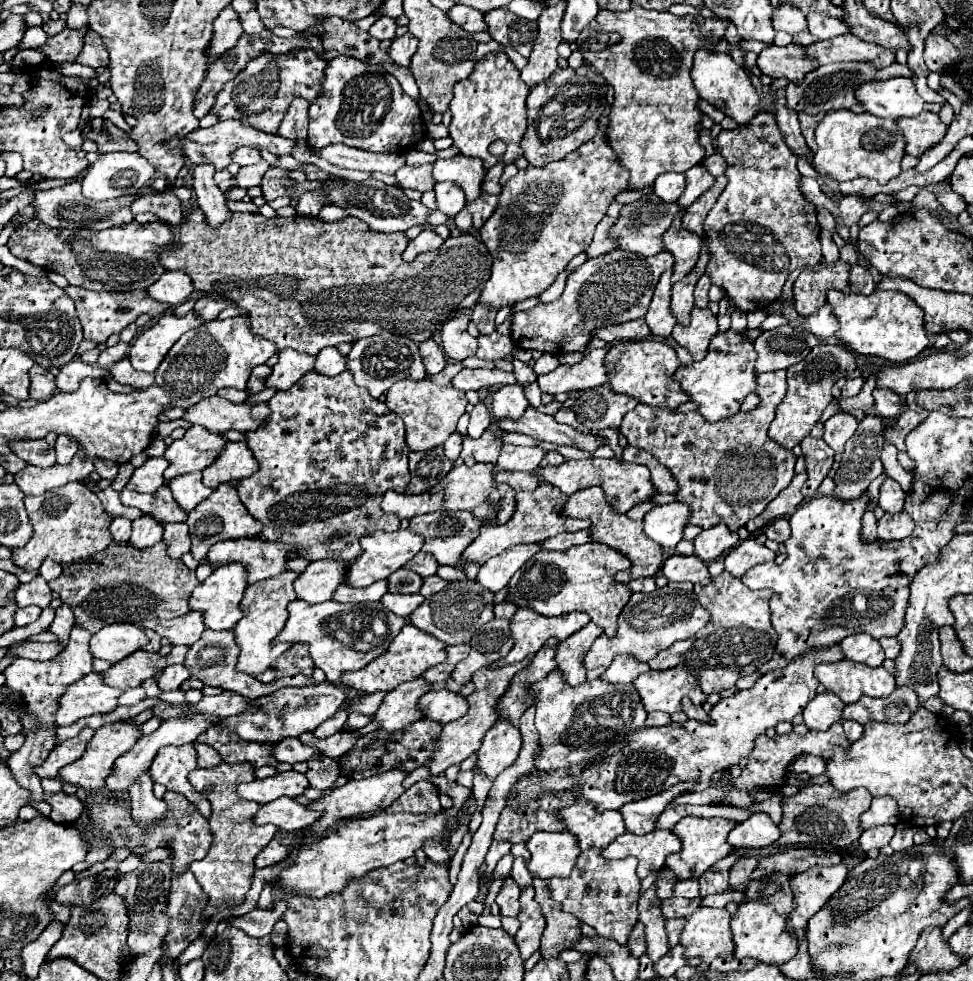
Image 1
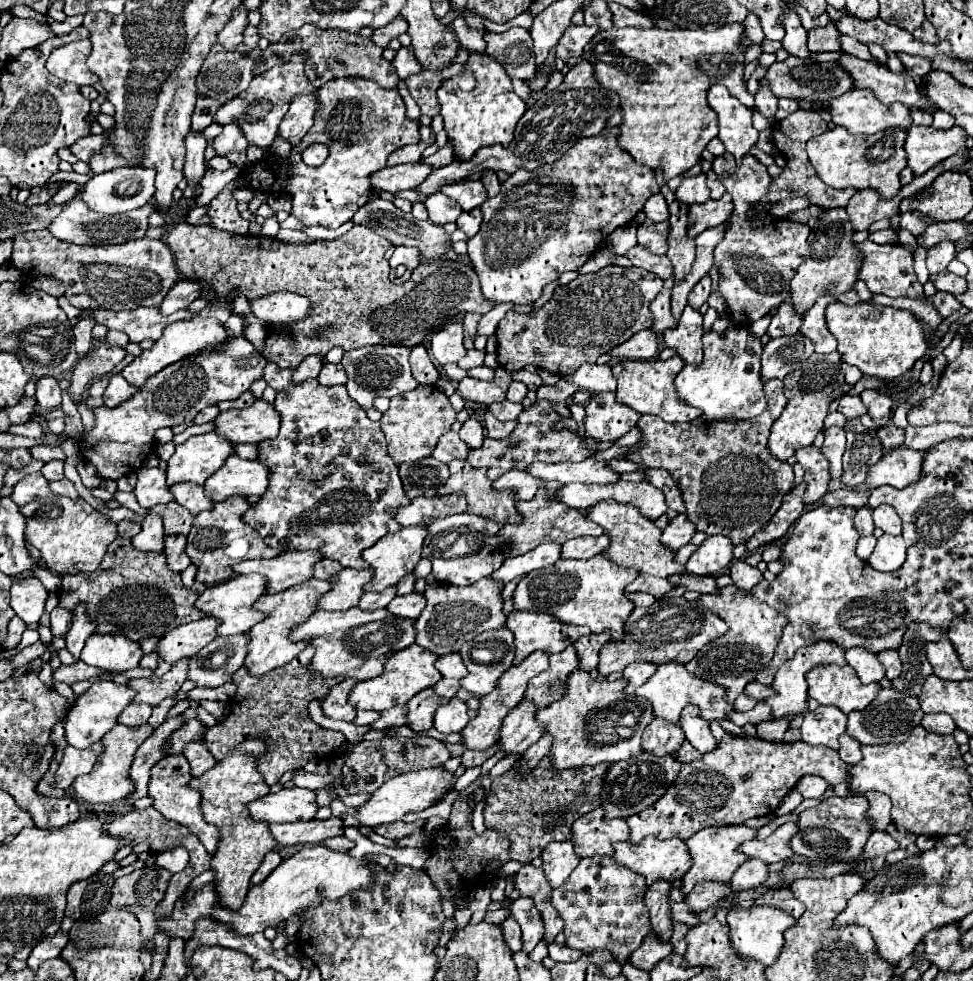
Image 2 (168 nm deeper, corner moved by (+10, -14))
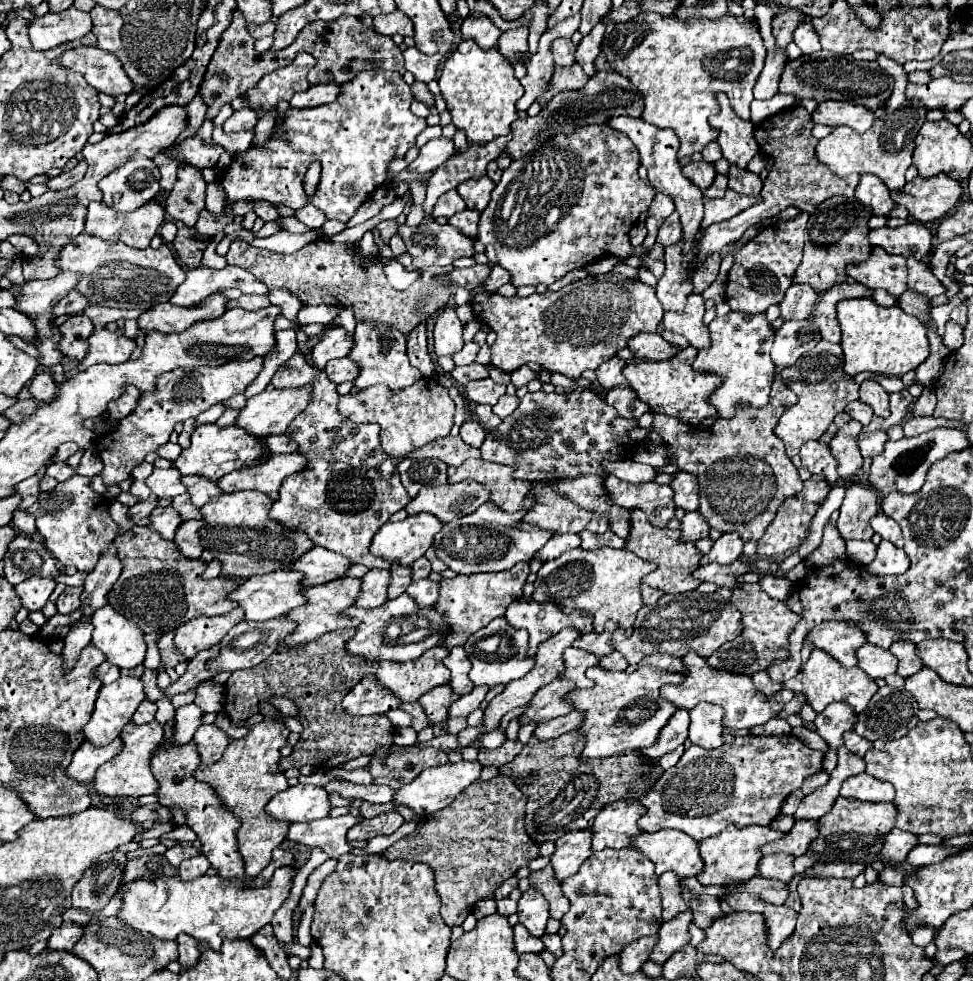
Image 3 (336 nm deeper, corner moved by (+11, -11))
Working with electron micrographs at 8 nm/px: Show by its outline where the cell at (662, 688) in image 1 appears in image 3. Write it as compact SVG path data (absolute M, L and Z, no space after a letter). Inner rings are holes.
M689 652L683 658L687 672L685 672L685 682L679 686L663 686L661 688L661 698L691 710L693 706L697 706L699 702L711 702L711 704L719 704L725 708L725 718L723 724L727 728L755 728L761 724L767 724L767 720L779 716L779 712L783 710L783 702L775 702L775 700L761 700L757 696L755 684L751 680L751 676L745 674L731 674L731 672L721 672L715 670L707 664L707 660L695 652Z

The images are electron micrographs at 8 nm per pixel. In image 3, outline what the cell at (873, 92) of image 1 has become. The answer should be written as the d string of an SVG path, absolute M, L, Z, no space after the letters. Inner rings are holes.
M825 100L817 104L815 112L811 114L813 124L825 124L825 126L851 126L855 132L863 134L867 128L873 126L875 116L871 110L861 108L859 104L849 102L837 102L837 100Z

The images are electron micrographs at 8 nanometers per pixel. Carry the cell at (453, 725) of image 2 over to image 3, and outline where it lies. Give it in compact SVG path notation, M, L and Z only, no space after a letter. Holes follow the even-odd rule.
M475 686L469 694L461 696L451 708L449 708L449 716L469 716L473 710L477 710L481 706L481 702L485 700L485 694L489 690L487 688L481 688L481 686Z

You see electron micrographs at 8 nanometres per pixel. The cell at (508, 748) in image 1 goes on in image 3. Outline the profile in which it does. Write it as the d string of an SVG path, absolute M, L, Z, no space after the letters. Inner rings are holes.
M553 680L545 688L541 688L535 698L531 700L529 708L521 716L521 724L525 722L547 722L557 716L565 716L573 710L573 706L567 702L567 696L575 690L573 680Z

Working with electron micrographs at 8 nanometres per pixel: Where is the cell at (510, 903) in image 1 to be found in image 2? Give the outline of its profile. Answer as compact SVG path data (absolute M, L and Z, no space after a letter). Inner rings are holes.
M508 915L508 917L500 923L500 927L502 927L502 935L504 935L506 945L508 945L512 951L520 951L520 947L522 947L520 927L518 927L518 923L512 919L512 915Z

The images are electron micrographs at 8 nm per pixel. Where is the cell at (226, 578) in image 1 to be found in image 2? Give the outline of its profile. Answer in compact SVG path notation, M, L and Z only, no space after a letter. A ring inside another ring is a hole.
M252 573L252 575L236 575L230 581L218 583L208 587L194 603L194 607L198 607L198 611L204 611L208 617L214 617L220 621L218 625L218 637L228 637L228 635L238 635L238 633L246 633L250 631L258 621L264 619L264 615L260 611L254 611L252 605L254 601L264 595L264 587L266 581L262 579L262 575Z

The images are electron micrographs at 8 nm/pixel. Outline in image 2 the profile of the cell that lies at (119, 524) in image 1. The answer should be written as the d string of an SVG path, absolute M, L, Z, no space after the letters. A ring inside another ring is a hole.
M130 521L118 523L118 537L128 537L128 539L132 539L138 531L140 531L140 525L136 525L136 523L130 523Z

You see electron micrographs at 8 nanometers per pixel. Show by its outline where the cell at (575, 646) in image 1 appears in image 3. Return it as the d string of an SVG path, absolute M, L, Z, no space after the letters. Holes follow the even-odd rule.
M607 622L603 634L595 634L595 632L583 634L581 638L575 640L573 646L575 646L575 648L581 648L581 650L585 650L585 652L597 654L597 656L607 656L607 654L613 652L613 646L609 644L609 640L611 640L611 634L613 634L617 628L619 628L617 622Z

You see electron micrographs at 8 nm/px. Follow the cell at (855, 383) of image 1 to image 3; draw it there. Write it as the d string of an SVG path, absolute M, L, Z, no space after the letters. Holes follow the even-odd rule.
M855 400L855 402L847 404L845 412L847 412L853 420L859 420L863 426L865 426L865 424L869 424L869 420L873 418L873 410L871 410L867 404L859 402L859 400Z

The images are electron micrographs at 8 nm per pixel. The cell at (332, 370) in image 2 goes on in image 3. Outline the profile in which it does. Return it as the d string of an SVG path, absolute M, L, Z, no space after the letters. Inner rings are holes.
M347 356L345 358L337 358L337 360L329 360L327 366L325 366L325 372L329 376L329 380L333 380L335 384L341 384L341 382L347 382L347 380L355 380L357 378L357 362L355 360L349 360Z

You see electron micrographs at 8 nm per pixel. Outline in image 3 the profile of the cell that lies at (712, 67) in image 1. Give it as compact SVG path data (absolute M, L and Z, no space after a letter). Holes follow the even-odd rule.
M719 94L717 100L721 104L721 112L719 116L711 116L709 124L719 132L717 144L721 146L721 154L731 164L739 168L747 168L749 160L759 152L753 136L753 124L747 120L741 120L733 112L727 96Z

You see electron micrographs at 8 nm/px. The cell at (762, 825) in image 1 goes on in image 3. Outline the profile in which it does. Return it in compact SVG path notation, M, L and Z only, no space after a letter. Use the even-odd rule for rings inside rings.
M797 820L797 824L793 826L791 832L785 834L785 838L775 840L771 844L765 844L765 848L761 848L763 854L777 854L777 852L785 852L785 854L793 854L793 856L801 856L807 852L809 844L813 842L813 838L819 836L819 822L817 820Z

